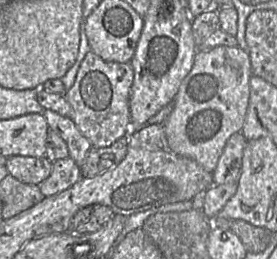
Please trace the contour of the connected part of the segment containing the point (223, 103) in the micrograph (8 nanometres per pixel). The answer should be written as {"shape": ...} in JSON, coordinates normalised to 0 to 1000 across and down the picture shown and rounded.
{"shape":[[[863,178],[718,189],[686,278],[657,309],[625,382],[625,421],[588,479],[610,575],[769,668],[816,548],[877,490],[906,290],[892,193]]]}

